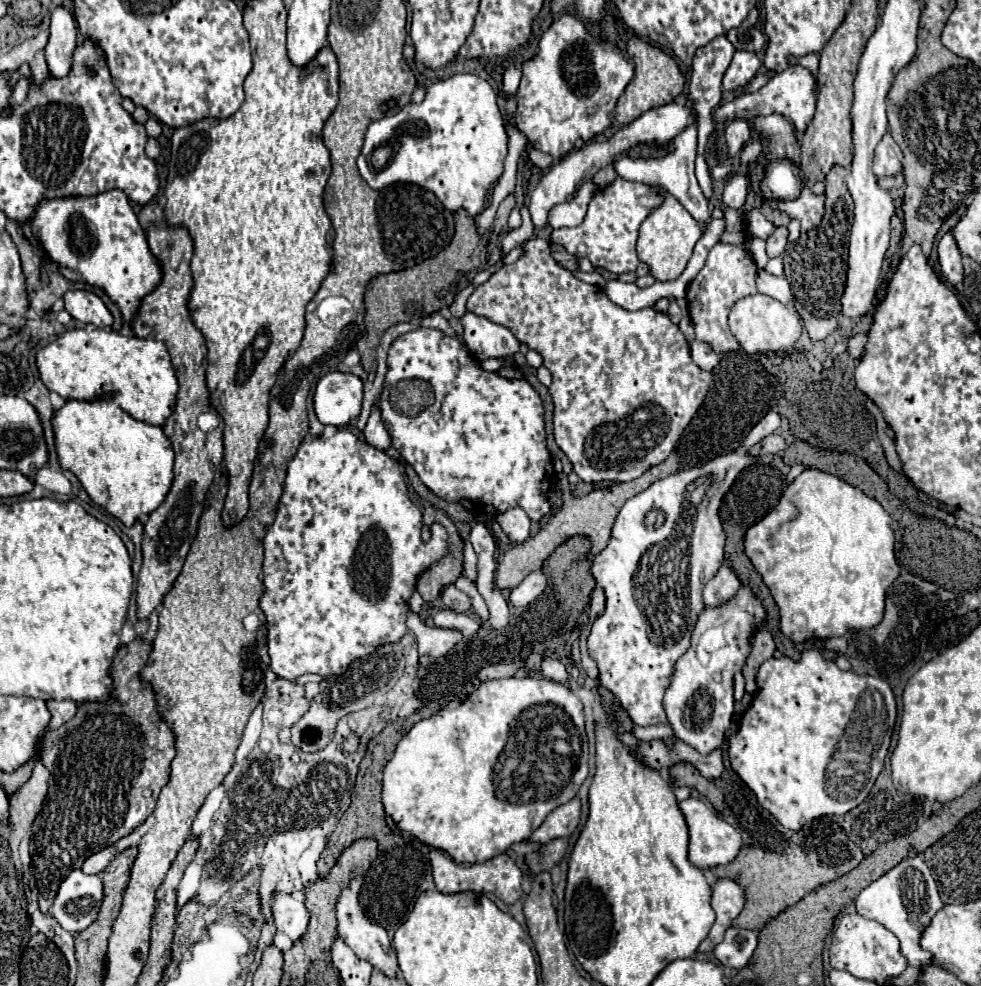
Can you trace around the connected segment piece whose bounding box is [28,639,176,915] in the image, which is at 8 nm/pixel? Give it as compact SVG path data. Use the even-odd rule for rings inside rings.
M134 639L130 645L120 647L110 669L110 697L106 701L80 703L74 719L54 731L48 731L40 741L42 763L50 771L50 787L42 811L36 815L32 825L32 873L28 885L34 893L38 893L40 911L44 915L50 915L58 887L72 869L80 869L90 855L130 835L138 825L142 825L148 815L152 815L158 793L168 781L168 767L176 755L172 731L168 731L168 725L156 713L158 703L154 699L152 687L148 687L148 683L142 683L138 677L150 655L150 649L152 647L142 639Z

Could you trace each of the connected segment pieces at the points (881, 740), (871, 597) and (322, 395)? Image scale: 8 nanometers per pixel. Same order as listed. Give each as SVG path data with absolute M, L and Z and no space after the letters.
M816 649L804 651L800 661L792 661L788 657L768 659L758 669L758 693L756 693L752 705L746 709L746 713L744 713L744 717L740 721L738 733L730 737L730 751L728 751L730 765L740 775L740 779L756 793L758 803L764 809L768 809L780 821L780 825L784 825L786 829L792 829L792 831L800 831L812 819L818 819L822 815L844 815L850 809L858 807L868 797L876 777L880 775L880 771L884 767L884 759L888 755L894 725L896 725L896 699L894 699L894 693L892 693L890 685L882 677L858 675L854 671L842 671L842 669L836 667L834 661L824 659L820 655L820 651L816 651Z
M806 469L788 485L780 503L746 531L746 555L770 587L780 609L780 631L794 643L832 639L850 629L872 629L884 615L888 587L900 575L894 557L892 519L882 505L846 481L818 469Z
M330 371L314 389L314 411L322 425L336 423L336 415L358 415L362 379L352 373Z

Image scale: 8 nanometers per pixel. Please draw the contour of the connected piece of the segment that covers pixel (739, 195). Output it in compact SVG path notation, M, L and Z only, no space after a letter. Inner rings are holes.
M734 173L730 175L730 179L724 183L724 193L722 199L728 207L742 207L746 203L746 195L748 195L748 175L744 173Z

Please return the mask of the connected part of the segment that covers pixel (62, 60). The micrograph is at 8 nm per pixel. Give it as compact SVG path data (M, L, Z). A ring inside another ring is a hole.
M56 7L52 11L50 41L46 45L46 63L52 77L64 77L70 71L76 39L78 27L72 13L66 7Z

